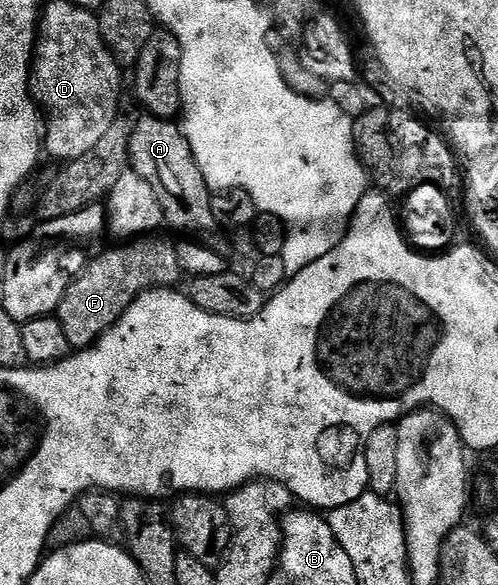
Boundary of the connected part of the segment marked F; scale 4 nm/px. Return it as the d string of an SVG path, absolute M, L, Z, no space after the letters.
M142 235L128 243L118 244L121 245L118 249L106 248L90 260L79 276L73 278L55 316L63 323L63 332L74 350L88 349L93 342L99 340L112 325L116 325L123 311L127 311L127 307L131 307L133 300L141 293L147 292L148 289L167 289L176 286L177 280L182 280L176 244L165 237L157 236L161 235Z

